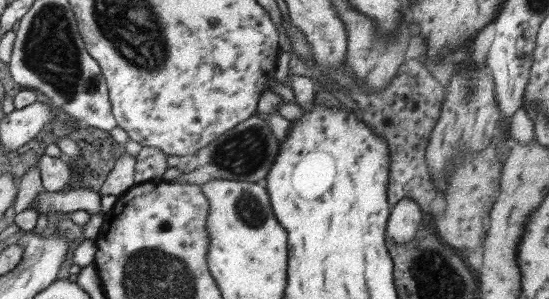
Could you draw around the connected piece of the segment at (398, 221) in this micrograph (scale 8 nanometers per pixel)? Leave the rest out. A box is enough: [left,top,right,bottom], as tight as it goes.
[385,198,422,245]

